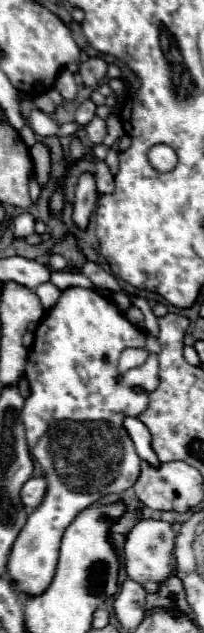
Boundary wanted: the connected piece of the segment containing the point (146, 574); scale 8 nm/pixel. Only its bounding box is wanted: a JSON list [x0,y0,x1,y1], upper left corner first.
[124,520,174,590]

